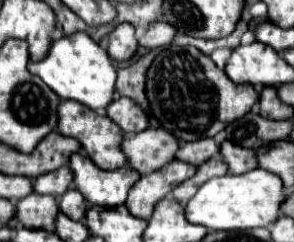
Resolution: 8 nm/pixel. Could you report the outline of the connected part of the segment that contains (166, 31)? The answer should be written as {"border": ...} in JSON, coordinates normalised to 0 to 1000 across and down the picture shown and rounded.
{"border":[[[520,87],[507,120],[473,153],[473,186],[500,202],[527,202],[548,186],[575,186],[595,145],[595,112],[582,112],[561,87]]]}

